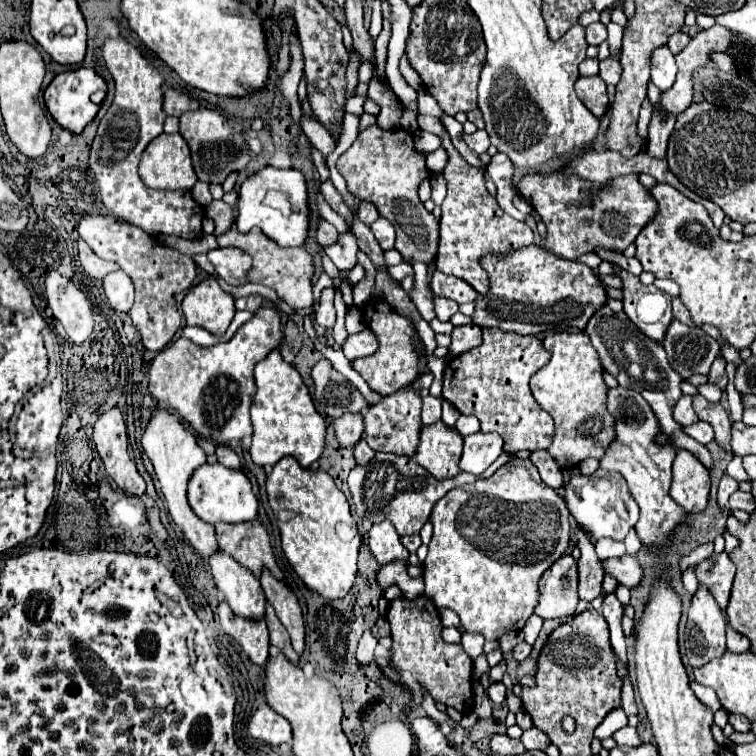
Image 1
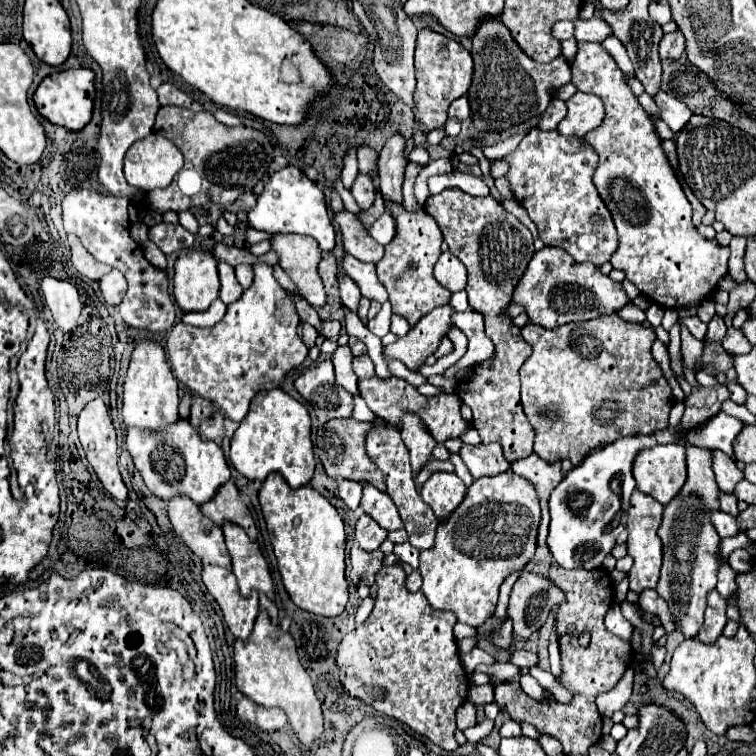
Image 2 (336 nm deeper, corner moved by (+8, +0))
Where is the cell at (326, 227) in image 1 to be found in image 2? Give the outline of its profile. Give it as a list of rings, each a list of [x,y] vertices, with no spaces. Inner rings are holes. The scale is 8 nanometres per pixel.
[[[345,254],[341,268],[347,276],[351,276],[359,284],[363,296],[367,296],[369,300],[377,300],[381,304],[387,300],[387,290],[383,288],[383,284],[377,278],[375,264],[367,264],[367,262],[353,258],[351,254]]]

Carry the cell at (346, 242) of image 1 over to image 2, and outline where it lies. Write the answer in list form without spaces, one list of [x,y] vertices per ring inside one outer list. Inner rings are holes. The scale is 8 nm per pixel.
[[[345,274],[345,276],[341,276],[341,278],[337,280],[337,286],[339,286],[339,292],[341,292],[341,302],[343,302],[343,306],[347,306],[349,310],[357,310],[361,292],[359,292],[359,286],[355,284],[355,280],[351,280],[351,278]]]

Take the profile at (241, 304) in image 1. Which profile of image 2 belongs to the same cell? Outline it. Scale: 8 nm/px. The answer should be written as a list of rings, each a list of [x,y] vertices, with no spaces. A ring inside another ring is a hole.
[[[249,264],[235,266],[235,274],[237,274],[237,280],[243,286],[243,290],[247,290],[253,284],[253,268]]]

